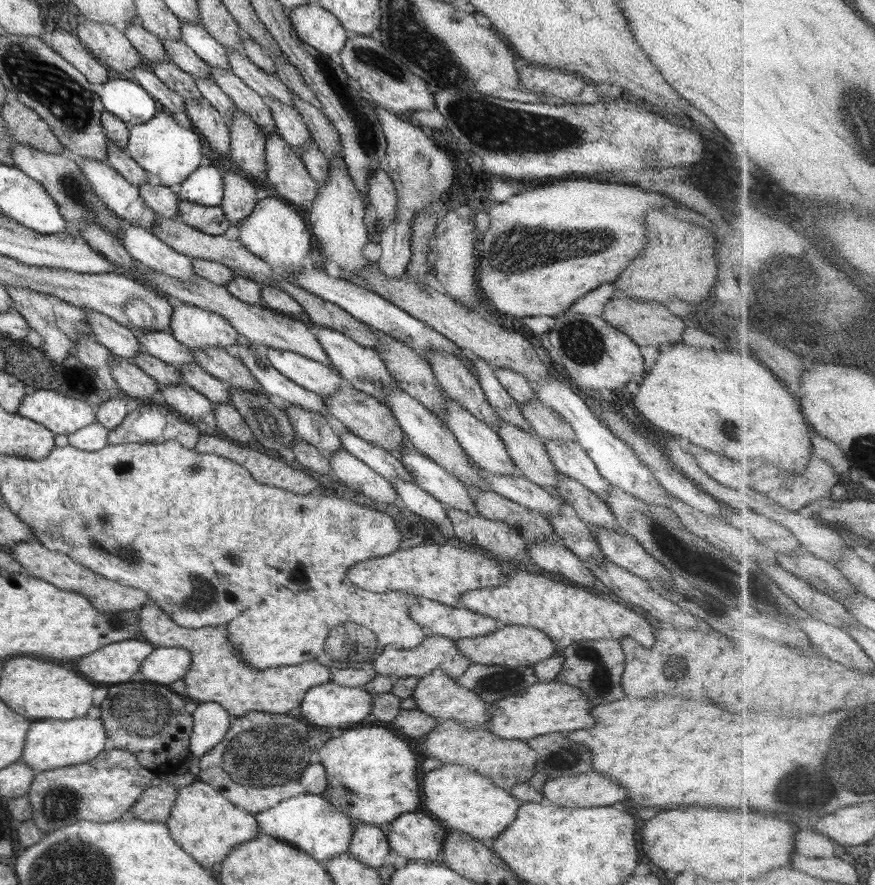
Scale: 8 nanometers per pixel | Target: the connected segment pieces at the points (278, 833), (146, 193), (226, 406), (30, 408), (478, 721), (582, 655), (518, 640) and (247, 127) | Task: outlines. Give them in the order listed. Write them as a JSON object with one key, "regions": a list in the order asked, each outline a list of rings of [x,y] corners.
{"regions":[[[[304,793],[276,803],[269,810],[255,815],[258,823],[258,832],[269,837],[284,841],[289,845],[308,853],[308,856],[320,862],[326,858],[333,859],[339,854],[348,851],[352,830],[356,827],[352,817],[339,810],[321,794]]],[[[155,180],[140,183],[137,186],[142,201],[158,217],[178,220],[178,196],[172,192],[170,187],[157,183]]],[[[216,403],[214,406],[216,426],[222,436],[234,442],[246,445],[252,441],[253,432],[244,417],[230,403]]],[[[52,390],[26,395],[17,413],[48,427],[54,434],[72,434],[96,423],[95,406]]],[[[442,669],[432,670],[431,674],[420,679],[412,697],[416,701],[416,710],[422,710],[425,714],[438,719],[456,720],[466,729],[483,726],[489,722],[489,706],[476,692],[463,688],[457,684],[457,680],[449,678]]],[[[592,639],[574,642],[561,651],[564,656],[562,670],[556,676],[556,682],[564,682],[583,691],[591,704],[598,706],[627,697],[621,686],[625,656],[618,639]]],[[[506,625],[486,636],[456,639],[456,647],[471,663],[503,667],[533,666],[554,656],[556,643],[546,633],[528,626]]],[[[238,108],[227,121],[231,134],[230,158],[257,182],[267,182],[264,131]]]]}

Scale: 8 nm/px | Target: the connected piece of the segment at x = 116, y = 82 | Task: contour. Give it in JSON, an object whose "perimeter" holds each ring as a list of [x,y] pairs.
{"perimeter":[[[113,75],[104,84],[91,84],[106,111],[122,122],[135,125],[148,122],[158,113],[158,102],[135,81]]]}

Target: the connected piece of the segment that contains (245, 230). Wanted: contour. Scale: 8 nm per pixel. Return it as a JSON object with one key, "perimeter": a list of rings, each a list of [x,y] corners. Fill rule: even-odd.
{"perimeter":[[[275,197],[257,200],[250,215],[238,222],[235,227],[240,231],[238,241],[243,247],[261,260],[268,262],[268,265],[272,266],[273,271],[277,274],[291,279],[293,274],[299,274],[301,270],[304,270],[304,258],[311,254],[312,236],[308,232],[306,222],[300,216],[300,212],[291,204]]]}

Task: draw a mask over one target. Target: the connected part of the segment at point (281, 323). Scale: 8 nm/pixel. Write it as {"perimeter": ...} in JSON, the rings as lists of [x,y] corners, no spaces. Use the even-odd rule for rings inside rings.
{"perimeter":[[[139,262],[138,268],[135,268],[135,272],[140,277],[143,277],[152,287],[162,290],[173,302],[194,305],[212,313],[222,315],[224,320],[228,321],[241,337],[245,337],[250,343],[260,346],[262,349],[271,347],[276,348],[276,350],[291,351],[316,362],[322,362],[324,366],[334,369],[334,365],[330,363],[330,359],[322,349],[316,336],[300,320],[267,309],[261,305],[242,302],[239,298],[230,294],[225,286],[218,286],[197,275],[193,277],[191,282],[183,282],[182,280],[171,278],[166,274],[155,272],[152,268],[147,268]]]}

